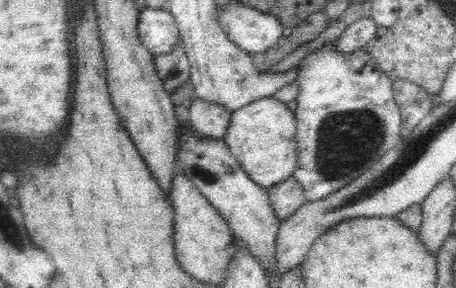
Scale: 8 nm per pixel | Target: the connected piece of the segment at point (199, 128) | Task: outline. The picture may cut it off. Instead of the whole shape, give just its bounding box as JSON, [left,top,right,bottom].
[187,99,231,140]

